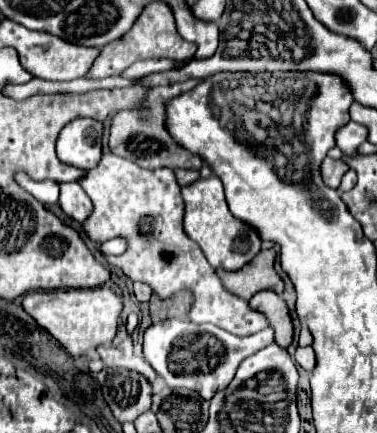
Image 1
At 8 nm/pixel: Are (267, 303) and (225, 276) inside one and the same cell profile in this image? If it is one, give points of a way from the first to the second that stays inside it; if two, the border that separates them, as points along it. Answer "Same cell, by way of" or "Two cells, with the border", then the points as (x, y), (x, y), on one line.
Two cells, with the border (248, 302), (249, 299), (251, 299), (251, 297), (254, 297), (255, 293), (258, 293), (259, 291), (274, 291), (277, 295), (281, 296)

